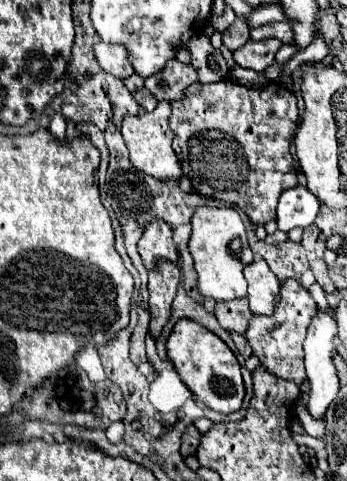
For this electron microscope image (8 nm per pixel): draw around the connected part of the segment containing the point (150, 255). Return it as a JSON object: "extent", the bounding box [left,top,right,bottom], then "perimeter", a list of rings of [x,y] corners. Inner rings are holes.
{"extent":[138,218,178,268],"perimeter":[[[158,218],[148,222],[144,228],[144,234],[138,242],[138,252],[140,252],[146,268],[152,268],[154,260],[158,260],[158,258],[176,262],[178,252],[176,252],[174,240],[172,240],[172,228],[164,220],[158,220]]]}

